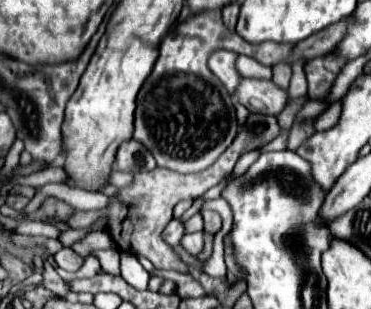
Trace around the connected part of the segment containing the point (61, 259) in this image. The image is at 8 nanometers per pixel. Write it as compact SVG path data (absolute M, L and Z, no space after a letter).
M61 249L57 251L57 255L53 255L53 259L61 269L67 269L67 271L77 271L85 261L85 257L77 255L73 249Z

